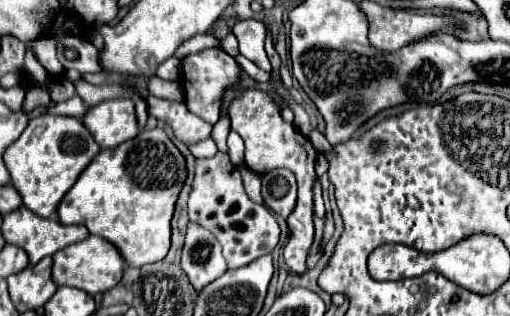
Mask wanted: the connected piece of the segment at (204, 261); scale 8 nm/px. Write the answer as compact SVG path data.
M187 224L181 268L197 292L227 270L217 238L199 224Z

